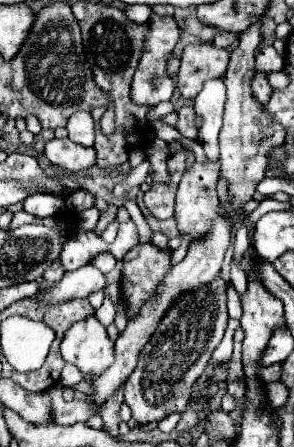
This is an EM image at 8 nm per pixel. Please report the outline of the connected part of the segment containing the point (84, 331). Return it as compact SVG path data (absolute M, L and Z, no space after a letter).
M95 316L73 324L63 342L61 356L67 364L73 364L81 370L83 376L101 376L113 360L113 340L107 330L97 322Z

